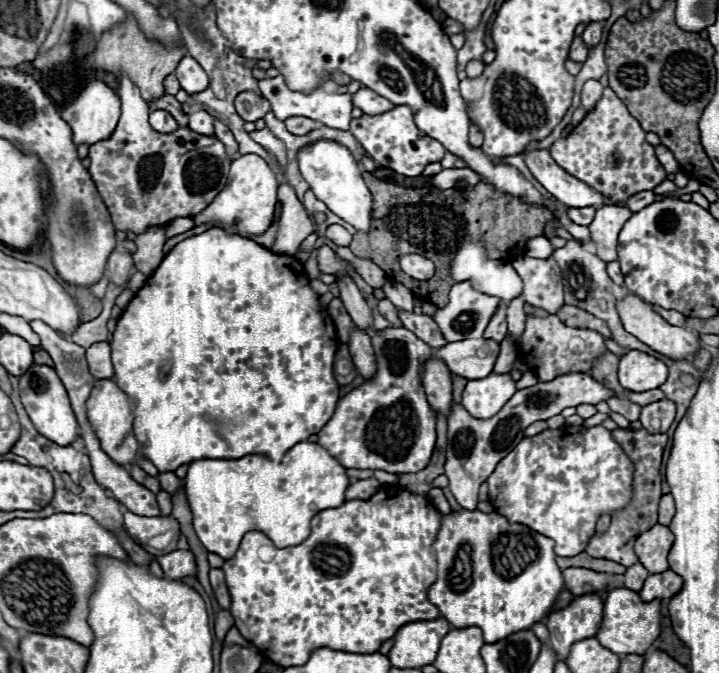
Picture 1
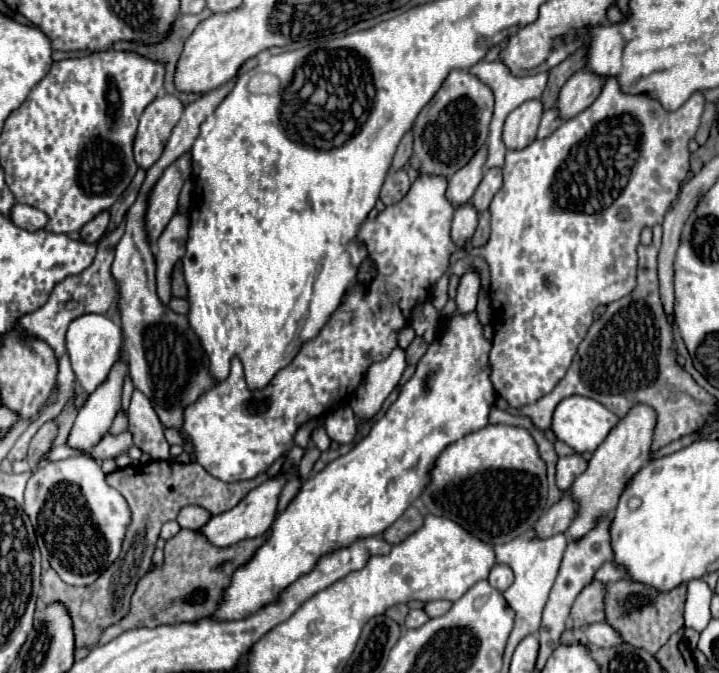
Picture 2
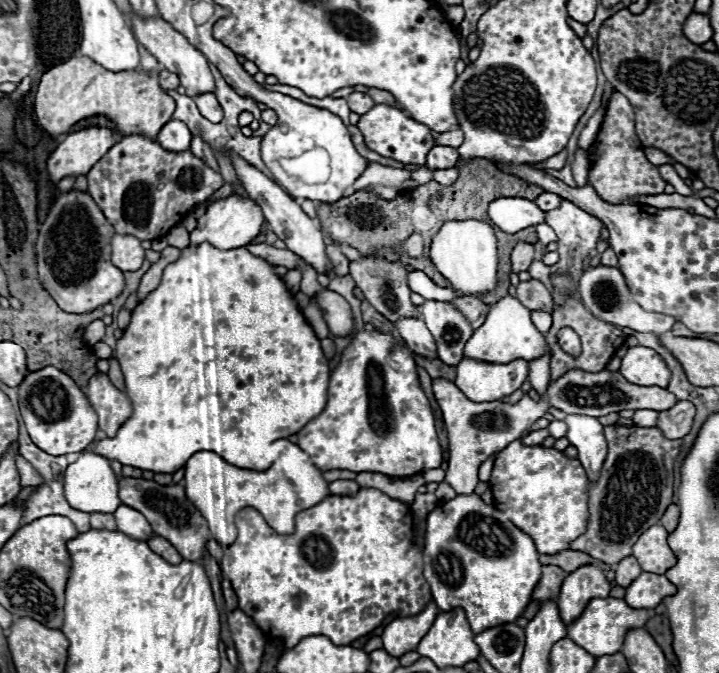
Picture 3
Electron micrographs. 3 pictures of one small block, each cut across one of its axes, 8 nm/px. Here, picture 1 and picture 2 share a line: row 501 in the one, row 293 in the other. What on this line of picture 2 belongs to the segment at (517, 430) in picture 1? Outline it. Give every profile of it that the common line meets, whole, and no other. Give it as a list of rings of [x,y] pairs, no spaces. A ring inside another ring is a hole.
[[[470,268],[466,274],[460,276],[460,282],[458,282],[456,306],[458,306],[458,314],[460,316],[472,314],[476,310],[478,290],[480,290],[480,276],[478,276],[476,268]]]

